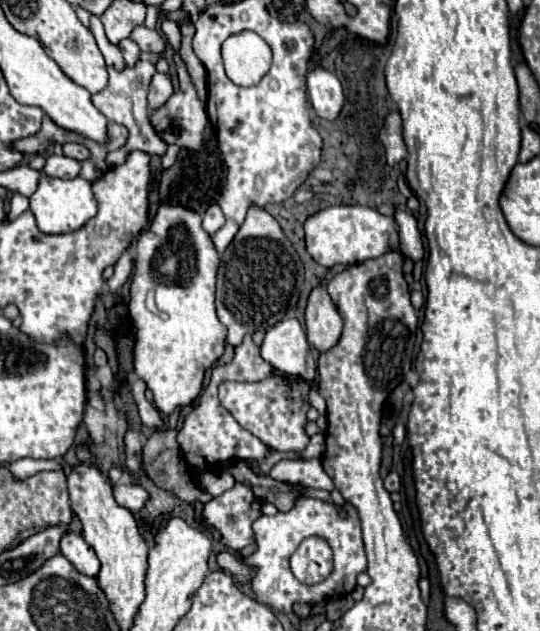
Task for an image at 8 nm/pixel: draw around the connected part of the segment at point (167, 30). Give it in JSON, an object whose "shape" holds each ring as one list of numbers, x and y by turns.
{"shape":[[162,18,160,26,162,26,162,32,164,32,168,44,172,48,180,48,180,28,172,20,168,20,168,18]]}

